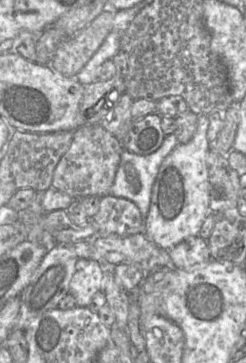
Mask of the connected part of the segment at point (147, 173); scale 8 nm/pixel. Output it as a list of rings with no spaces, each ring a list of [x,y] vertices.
[[[172,133],[149,155],[137,155],[123,149],[114,183],[109,195],[134,202],[146,218],[150,208],[152,188],[165,157],[179,144]]]

